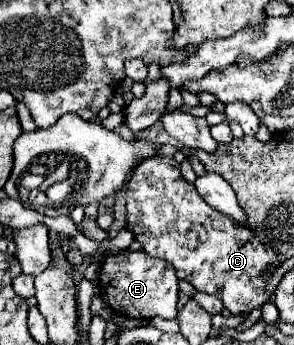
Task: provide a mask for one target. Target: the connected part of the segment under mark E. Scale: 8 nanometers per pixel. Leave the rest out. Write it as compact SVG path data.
M118 250L104 258L98 288L104 290L104 296L110 304L118 304L116 310L128 318L174 318L176 316L176 302L178 302L178 278L176 270L160 260L148 256L144 250Z

